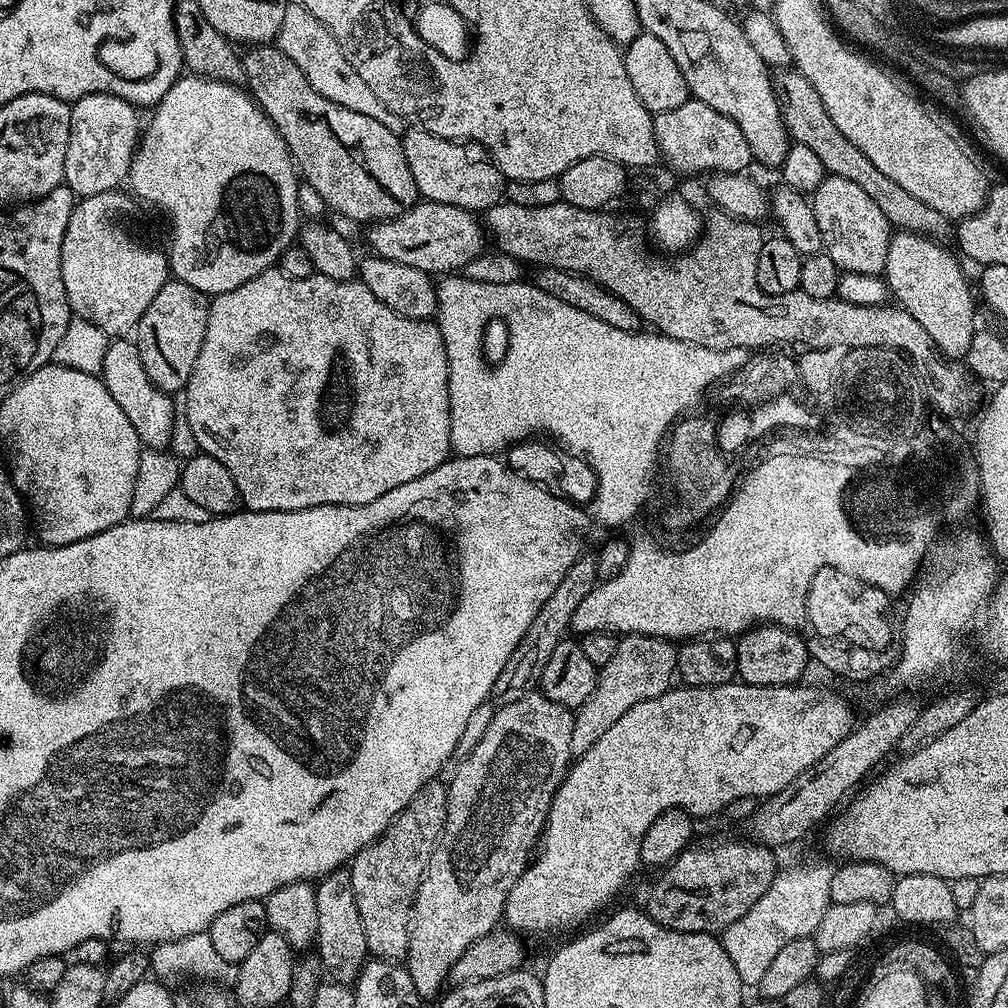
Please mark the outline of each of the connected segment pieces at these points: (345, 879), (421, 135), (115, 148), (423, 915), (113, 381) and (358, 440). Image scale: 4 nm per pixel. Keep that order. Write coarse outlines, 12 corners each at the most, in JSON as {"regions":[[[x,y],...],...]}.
{"regions":[[[341,866],[315,885],[314,952],[336,982],[355,981],[366,930]],[[408,130],[402,145],[424,200],[483,213],[506,177],[457,141]],[[95,92],[71,105],[63,183],[117,191],[134,168],[137,109]],[[524,694],[447,781],[412,903],[422,998],[501,923],[573,713]],[[131,339],[109,343],[99,375],[148,450],[167,449],[173,397],[150,382]],[[356,278],[209,303],[182,412],[247,511],[452,452],[439,327]]]}

